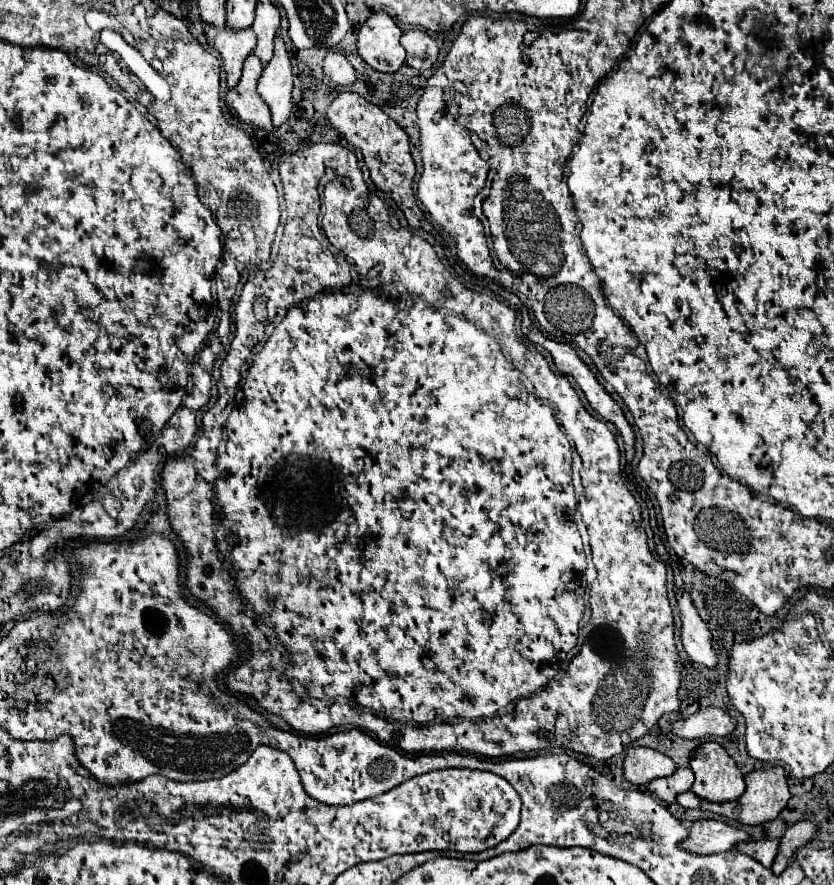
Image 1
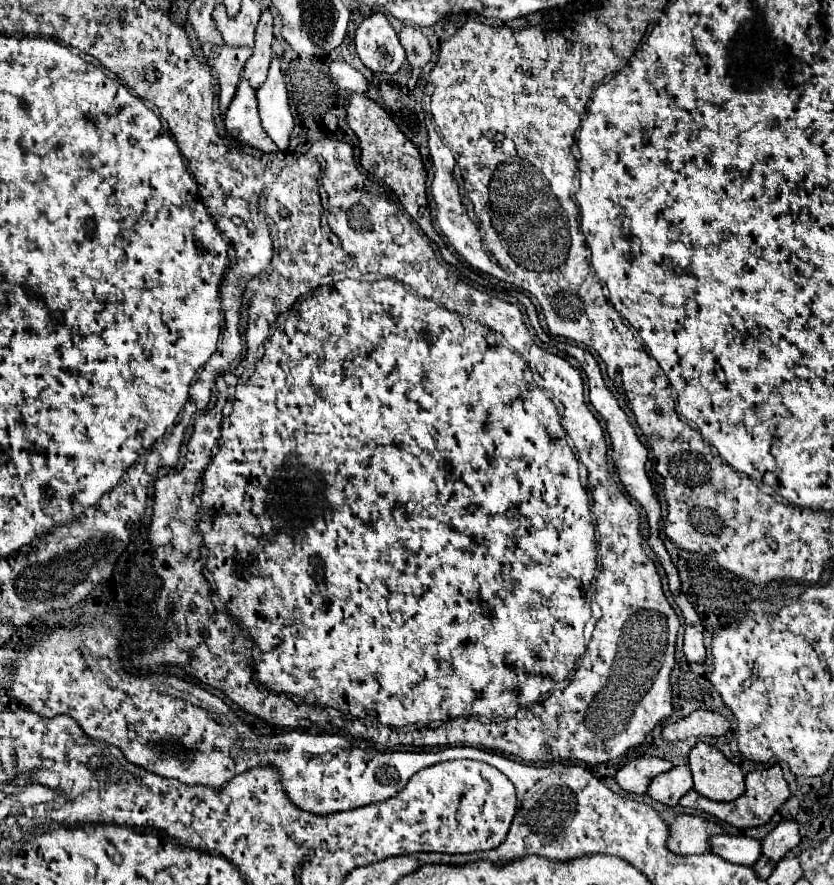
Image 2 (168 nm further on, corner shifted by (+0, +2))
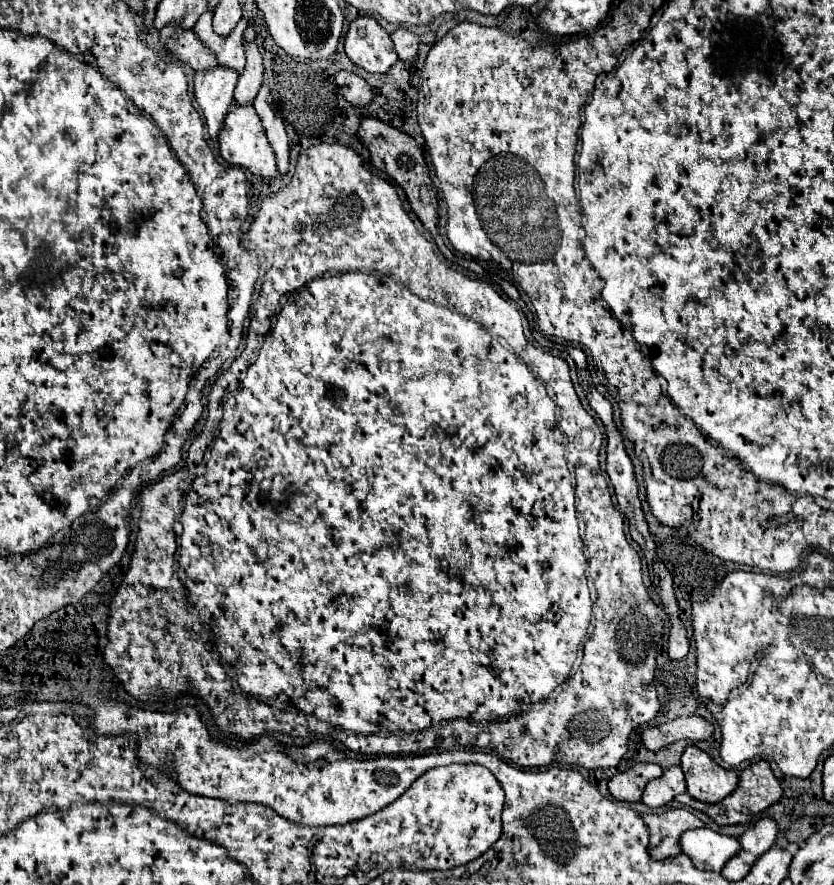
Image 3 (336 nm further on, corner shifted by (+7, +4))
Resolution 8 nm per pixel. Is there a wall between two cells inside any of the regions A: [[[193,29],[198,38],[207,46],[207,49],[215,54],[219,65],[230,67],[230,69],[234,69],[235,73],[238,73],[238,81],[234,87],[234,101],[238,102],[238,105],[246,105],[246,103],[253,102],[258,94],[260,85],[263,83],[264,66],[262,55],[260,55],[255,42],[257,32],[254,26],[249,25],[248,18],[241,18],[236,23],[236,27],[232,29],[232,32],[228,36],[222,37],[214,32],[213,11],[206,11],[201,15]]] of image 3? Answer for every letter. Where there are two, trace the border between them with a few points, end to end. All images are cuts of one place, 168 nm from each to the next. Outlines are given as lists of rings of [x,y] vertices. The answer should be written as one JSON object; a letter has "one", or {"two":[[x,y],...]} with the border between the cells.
{"A":{"two":[[248,24],[242,35],[245,62],[239,75]]}}

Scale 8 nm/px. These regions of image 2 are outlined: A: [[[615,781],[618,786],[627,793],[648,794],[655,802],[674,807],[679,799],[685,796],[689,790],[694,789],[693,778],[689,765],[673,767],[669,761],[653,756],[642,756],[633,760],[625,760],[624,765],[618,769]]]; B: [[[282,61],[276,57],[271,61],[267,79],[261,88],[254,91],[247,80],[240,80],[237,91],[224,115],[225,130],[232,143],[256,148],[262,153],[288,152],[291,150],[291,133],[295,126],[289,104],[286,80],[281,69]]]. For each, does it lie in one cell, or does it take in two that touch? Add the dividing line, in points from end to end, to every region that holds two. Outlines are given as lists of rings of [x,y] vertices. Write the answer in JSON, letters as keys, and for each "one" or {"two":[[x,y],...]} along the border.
{"A":{"two":[[673,767],[659,773],[650,782],[646,792]]},"B":{"two":[[256,91],[255,98],[258,118],[264,131],[279,149]]}}

